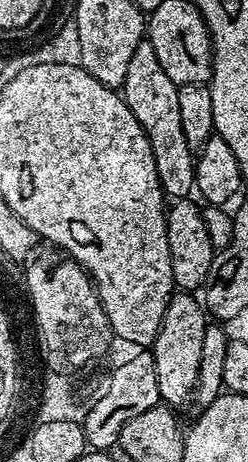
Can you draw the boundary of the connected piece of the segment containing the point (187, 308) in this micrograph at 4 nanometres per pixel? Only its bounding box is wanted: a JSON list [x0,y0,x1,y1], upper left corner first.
[152,291,208,407]

